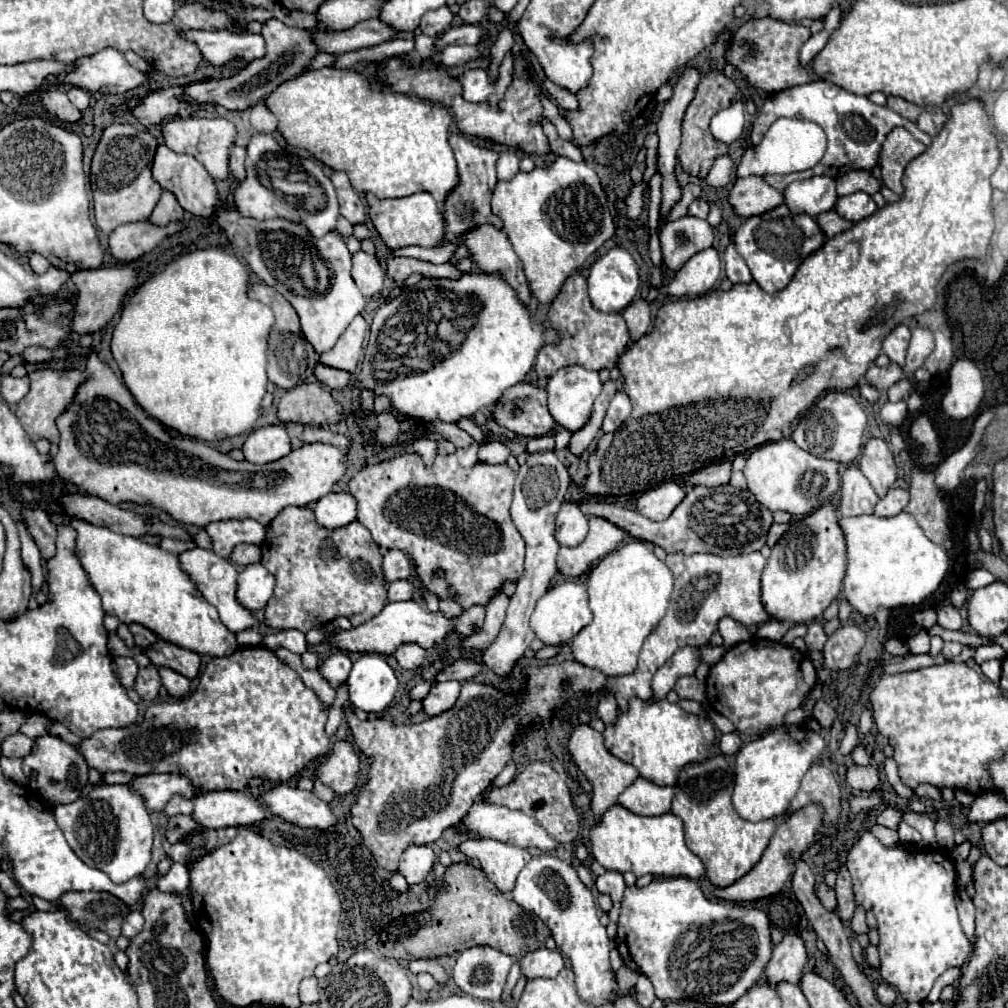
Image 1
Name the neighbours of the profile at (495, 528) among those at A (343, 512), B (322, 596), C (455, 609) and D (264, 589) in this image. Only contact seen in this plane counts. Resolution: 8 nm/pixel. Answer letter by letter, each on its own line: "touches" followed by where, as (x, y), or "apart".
A: touches (356, 503)
B: touches (370, 533)
C: touches (459, 602)
D: apart

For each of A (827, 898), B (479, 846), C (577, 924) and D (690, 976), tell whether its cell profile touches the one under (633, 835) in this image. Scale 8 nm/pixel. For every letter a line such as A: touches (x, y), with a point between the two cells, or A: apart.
A: apart
B: apart
C: apart
D: touches (676, 876)

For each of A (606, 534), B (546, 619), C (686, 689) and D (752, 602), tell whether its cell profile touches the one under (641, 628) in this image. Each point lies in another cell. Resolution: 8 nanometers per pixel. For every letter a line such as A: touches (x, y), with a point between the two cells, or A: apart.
A: touches (602, 558)
B: touches (588, 607)
C: apart
D: touches (654, 626)

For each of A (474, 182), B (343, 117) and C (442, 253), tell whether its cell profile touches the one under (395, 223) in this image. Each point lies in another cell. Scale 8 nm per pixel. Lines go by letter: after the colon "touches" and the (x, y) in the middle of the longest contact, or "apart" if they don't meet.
A: touches (444, 223)
B: touches (405, 195)
C: touches (417, 245)

